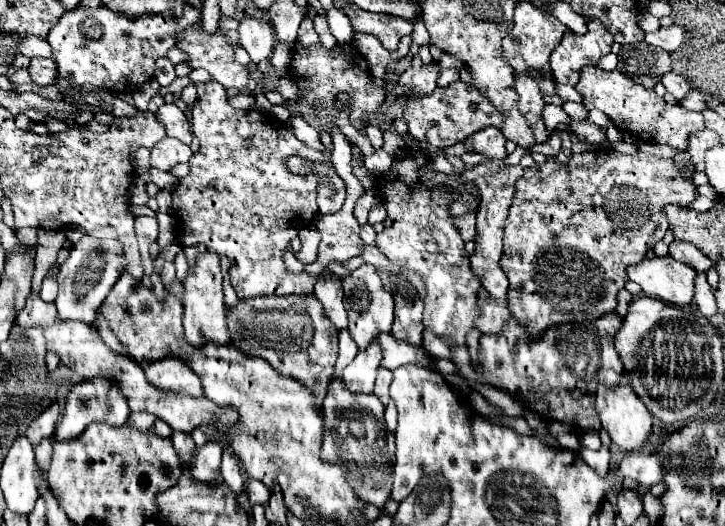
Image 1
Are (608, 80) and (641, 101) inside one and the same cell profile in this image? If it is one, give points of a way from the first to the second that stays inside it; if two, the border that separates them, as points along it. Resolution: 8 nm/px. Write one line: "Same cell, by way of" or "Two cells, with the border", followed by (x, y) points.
Same cell, by way of (624, 90)

